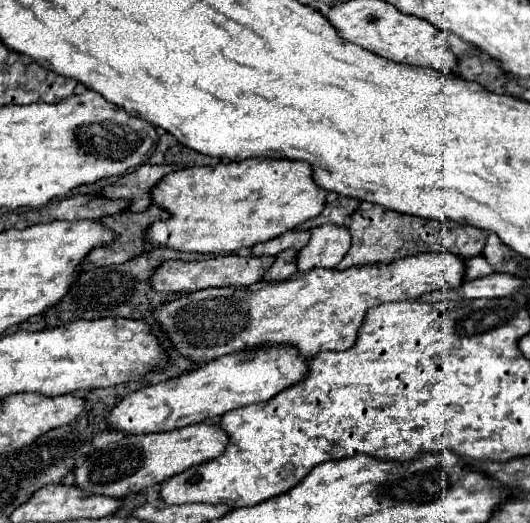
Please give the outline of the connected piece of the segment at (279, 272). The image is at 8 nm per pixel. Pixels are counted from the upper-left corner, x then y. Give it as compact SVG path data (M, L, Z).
M286 249L280 255L276 255L276 261L272 265L272 281L282 281L290 275L294 275L296 269L296 251Z

